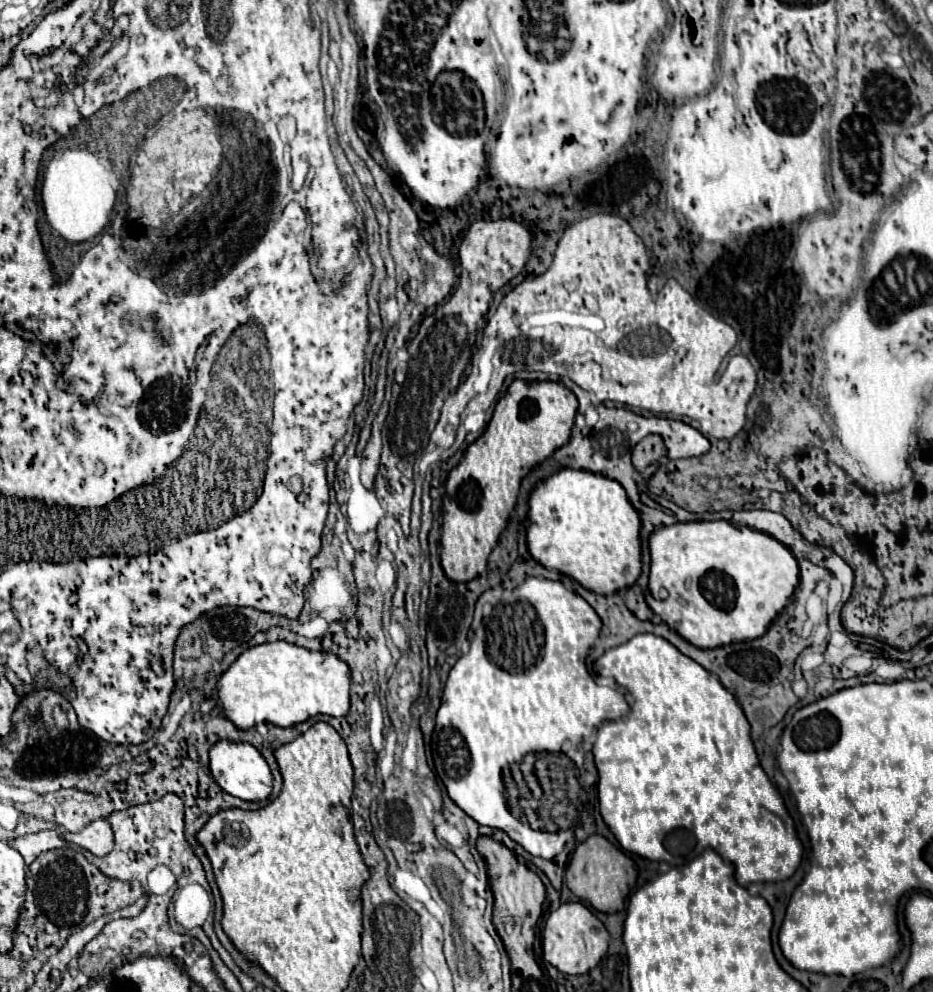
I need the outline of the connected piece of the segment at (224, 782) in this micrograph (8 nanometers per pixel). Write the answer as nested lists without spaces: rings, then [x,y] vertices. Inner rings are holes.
[[[218,740],[218,744],[214,744],[210,748],[210,772],[224,792],[238,796],[242,800],[248,800],[248,802],[266,800],[272,792],[270,768],[268,768],[264,756],[248,742]]]

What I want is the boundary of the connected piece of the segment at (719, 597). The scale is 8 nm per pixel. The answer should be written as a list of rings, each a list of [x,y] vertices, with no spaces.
[[[726,520],[664,526],[650,536],[650,554],[648,606],[698,648],[718,648],[764,636],[800,582],[798,560],[782,542]]]

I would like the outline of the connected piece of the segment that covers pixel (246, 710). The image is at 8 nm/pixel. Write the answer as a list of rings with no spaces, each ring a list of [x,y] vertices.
[[[278,640],[272,644],[260,644],[248,648],[244,654],[240,654],[238,660],[218,680],[218,688],[212,696],[218,696],[218,706],[222,708],[226,718],[232,720],[242,730],[248,730],[258,722],[270,722],[280,728],[288,728],[306,722],[316,714],[328,714],[334,718],[344,716],[350,708],[350,678],[352,674],[348,664],[340,660],[336,654],[312,652],[302,646]]]

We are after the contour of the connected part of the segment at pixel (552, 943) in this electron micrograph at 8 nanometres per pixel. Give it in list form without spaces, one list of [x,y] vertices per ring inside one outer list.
[[[580,902],[562,904],[550,913],[542,932],[543,959],[564,974],[586,974],[608,950],[610,934],[606,926]]]

